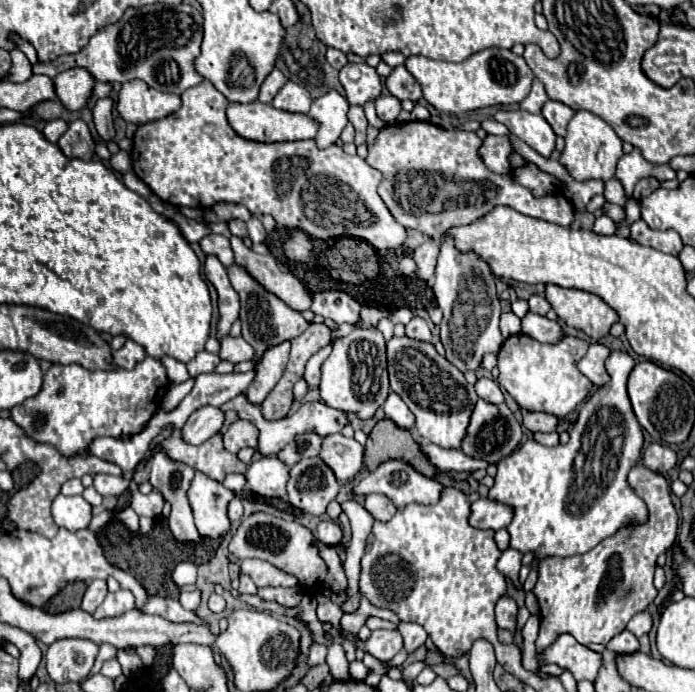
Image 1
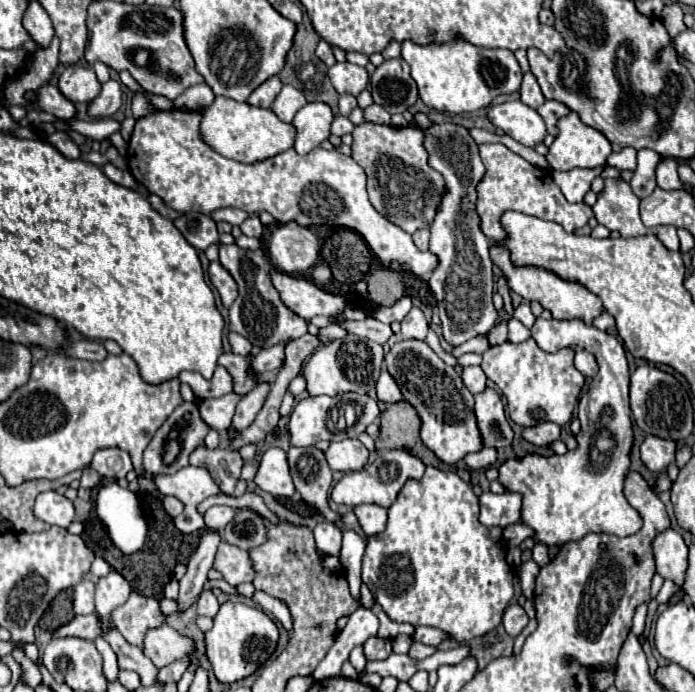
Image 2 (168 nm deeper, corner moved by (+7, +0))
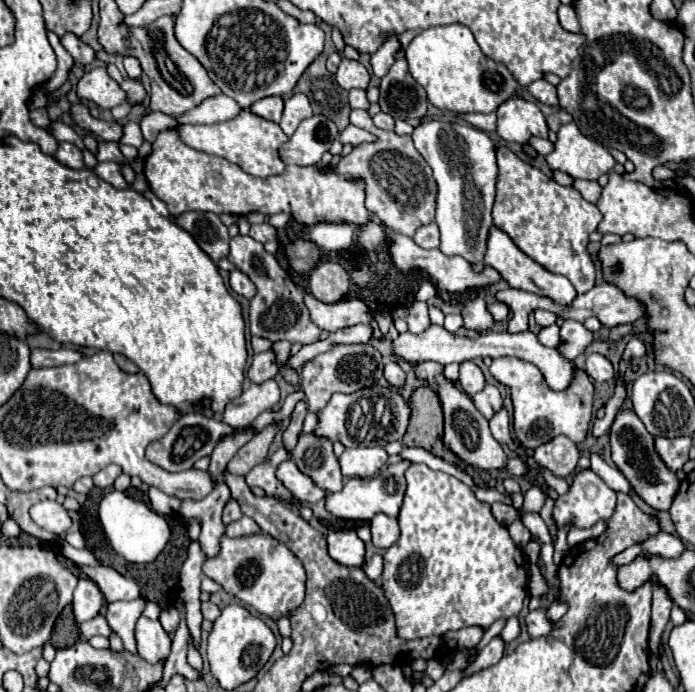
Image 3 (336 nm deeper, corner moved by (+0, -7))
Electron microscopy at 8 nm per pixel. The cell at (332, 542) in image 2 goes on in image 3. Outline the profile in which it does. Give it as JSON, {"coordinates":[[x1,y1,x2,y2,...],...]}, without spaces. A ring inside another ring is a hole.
{"coordinates":[[331,530,327,534,329,556,343,566,361,566,365,544,357,538,355,530]]}

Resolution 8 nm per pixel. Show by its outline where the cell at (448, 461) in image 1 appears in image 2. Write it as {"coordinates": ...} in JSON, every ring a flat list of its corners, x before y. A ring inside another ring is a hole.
{"coordinates":[[486,447,486,449,482,449,482,451,478,451,478,453,470,453,470,455,466,455,464,457,464,463,468,465,468,467,472,467,472,469,488,469,488,467,492,467,494,463,496,463,496,459,498,459,498,453,496,453,496,449,490,449,490,447]]}

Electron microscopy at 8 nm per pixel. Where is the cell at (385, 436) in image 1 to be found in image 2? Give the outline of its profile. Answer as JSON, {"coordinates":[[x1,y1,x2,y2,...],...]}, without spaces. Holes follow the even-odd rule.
{"coordinates":[[398,401,398,403,390,405,382,413,380,421,382,421,380,435,376,439,378,451,408,449,412,455,422,459,424,465,432,465,432,467,442,465,438,461,438,457,434,457,434,453,430,453,430,449,426,449,426,445,422,445,422,441,418,437,418,429,420,429,418,413,414,413,414,407,408,401]]}

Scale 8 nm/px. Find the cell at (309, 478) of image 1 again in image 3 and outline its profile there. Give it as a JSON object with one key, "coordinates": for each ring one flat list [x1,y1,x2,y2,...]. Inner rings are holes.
{"coordinates":[[313,434,301,436,297,446,293,448,293,462,303,474,313,480,315,486,323,488,327,494,343,488,339,462,329,440,317,440,317,436]]}

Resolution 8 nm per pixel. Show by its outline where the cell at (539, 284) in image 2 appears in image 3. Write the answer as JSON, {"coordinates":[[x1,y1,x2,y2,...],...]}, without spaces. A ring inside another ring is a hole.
{"coordinates":[[491,228,489,232,489,240,487,240,487,252,485,252,485,264,495,268,501,278,515,290,525,290,525,292,531,292,531,294,537,294,537,296,547,296,551,298,555,304,559,306,569,306,575,296,577,296,577,290,573,288,573,284,565,278,565,276,559,276,559,274,553,274,549,270,545,270,541,264,537,264,535,260,531,260,529,256,525,256,515,244,513,240,509,240,509,236,505,236,505,232,501,232,499,228]]}

